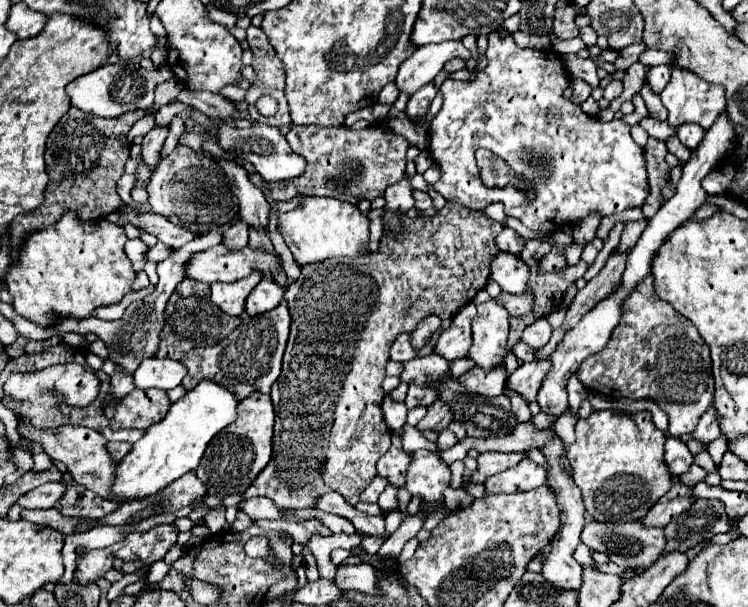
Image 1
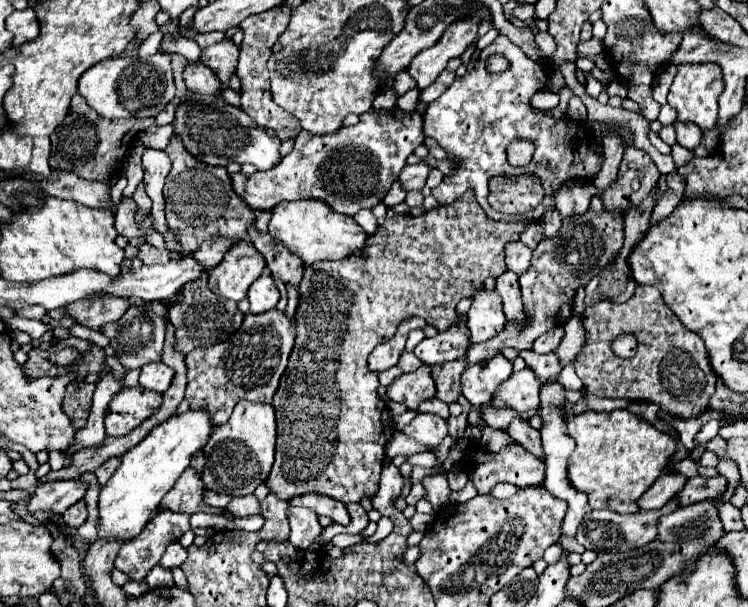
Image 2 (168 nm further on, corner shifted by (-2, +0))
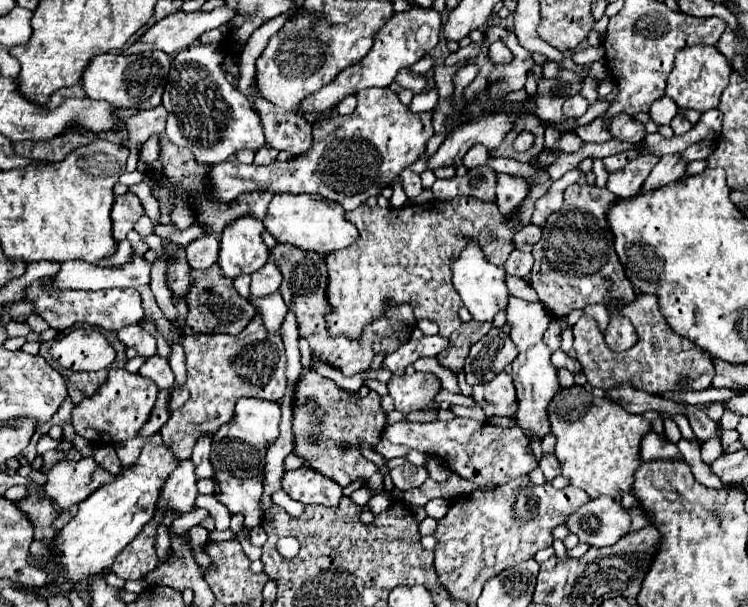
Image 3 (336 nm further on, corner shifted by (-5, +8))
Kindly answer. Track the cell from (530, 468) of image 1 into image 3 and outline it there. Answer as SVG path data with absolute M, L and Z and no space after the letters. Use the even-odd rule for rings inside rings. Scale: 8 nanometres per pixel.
M454 418L450 422L428 422L418 424L410 420L396 422L386 428L384 436L392 444L404 444L408 448L416 448L430 456L440 456L452 472L458 476L476 482L478 486L486 484L506 484L512 478L530 474L538 468L538 460L530 450L528 438L522 434L520 428L498 428L488 422L476 422L468 418Z

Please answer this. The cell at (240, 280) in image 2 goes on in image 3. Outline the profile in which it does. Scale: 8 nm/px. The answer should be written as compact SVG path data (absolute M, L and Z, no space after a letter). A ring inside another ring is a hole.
M252 216L236 220L220 236L220 256L218 264L224 278L238 278L240 274L254 274L268 262L268 246L262 242L260 234L264 224Z

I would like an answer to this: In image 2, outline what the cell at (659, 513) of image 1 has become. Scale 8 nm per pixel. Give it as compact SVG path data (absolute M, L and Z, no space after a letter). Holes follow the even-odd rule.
M695 476L689 478L685 488L675 496L679 498L681 506L689 506L701 500L713 500L719 498L727 490L727 478L725 476L713 476L713 478L703 478Z

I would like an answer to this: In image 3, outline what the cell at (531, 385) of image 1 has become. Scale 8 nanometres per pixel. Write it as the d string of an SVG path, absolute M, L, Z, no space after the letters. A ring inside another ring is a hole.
M500 372L498 376L494 376L490 384L474 386L472 398L486 416L514 416L518 412L516 390L508 372Z

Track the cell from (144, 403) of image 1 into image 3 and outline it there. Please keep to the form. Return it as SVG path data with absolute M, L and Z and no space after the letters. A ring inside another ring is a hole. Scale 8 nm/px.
M110 370L106 384L92 398L86 398L82 404L74 406L72 426L82 438L92 444L124 442L132 438L150 418L150 410L156 402L156 396L158 386L152 380L146 380L146 376L132 374L126 370Z

